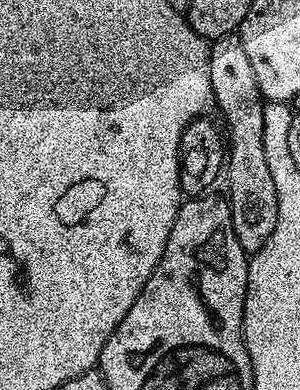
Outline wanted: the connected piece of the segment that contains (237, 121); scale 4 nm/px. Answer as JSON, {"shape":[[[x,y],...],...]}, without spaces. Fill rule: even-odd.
{"shape":[[[233,34],[211,41],[208,53],[210,54],[210,86],[212,87],[214,104],[215,107],[220,107],[220,112],[224,115],[225,122],[228,123],[228,132],[226,128],[226,180],[228,176],[228,188],[232,193],[227,193],[226,199],[230,207],[232,207],[234,234],[238,234],[238,242],[242,246],[242,250],[251,254],[262,250],[262,246],[266,246],[266,238],[270,238],[270,234],[274,234],[274,226],[278,223],[278,195],[274,188],[273,175],[270,173],[269,167],[266,166],[265,147],[263,145],[263,110],[265,101],[261,97],[258,78],[254,78],[254,70],[250,66],[250,57],[247,56],[246,49],[242,47],[239,35]]]}

